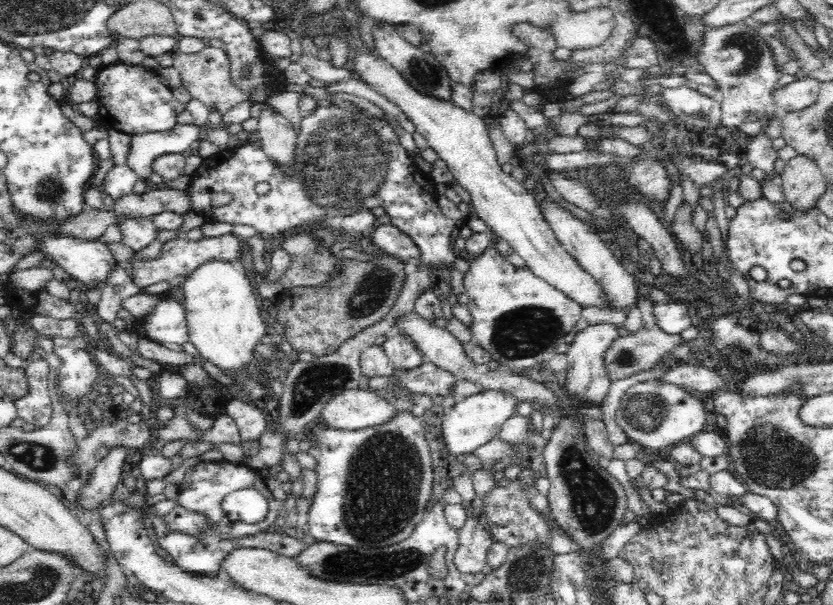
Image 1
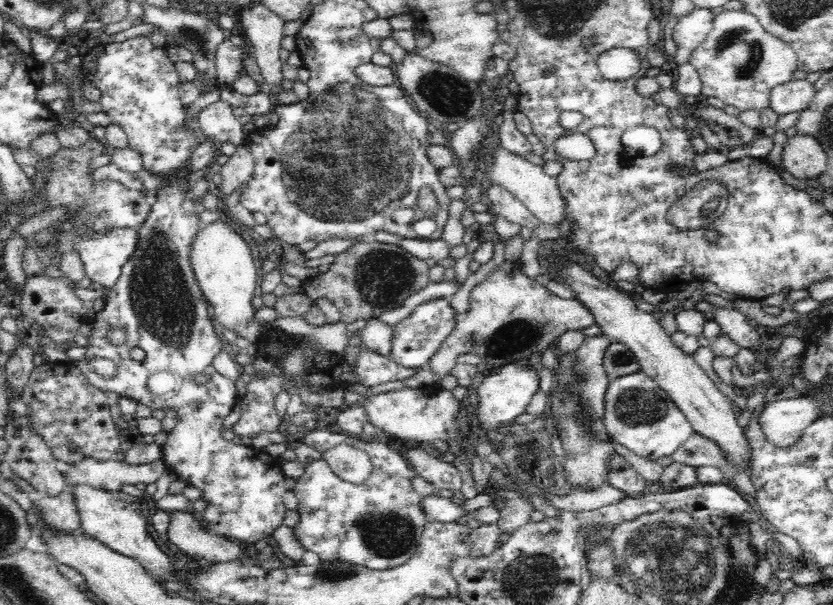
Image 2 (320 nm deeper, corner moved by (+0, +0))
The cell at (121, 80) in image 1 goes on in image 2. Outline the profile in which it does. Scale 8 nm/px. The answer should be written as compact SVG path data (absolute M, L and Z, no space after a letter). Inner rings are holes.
M137 36L123 42L98 42L84 56L82 72L86 80L100 90L99 103L102 110L110 116L111 124L122 127L129 138L129 147L141 154L143 168L150 170L154 177L171 183L160 186L150 195L152 210L146 222L137 229L139 246L122 265L116 284L106 292L104 309L91 317L93 327L85 346L84 358L73 360L71 363L86 375L92 386L104 392L117 392L120 396L132 398L151 409L176 410L177 424L168 433L168 440L161 450L161 459L166 463L167 469L177 473L178 478L186 484L200 488L204 492L202 499L206 501L206 508L202 510L202 522L208 528L206 531L226 539L237 538L241 542L258 542L264 537L271 536L276 528L284 524L287 509L282 503L282 496L287 490L284 483L286 476L280 469L282 459L271 457L263 449L234 444L222 436L224 418L230 414L230 410L239 400L234 381L224 375L216 375L210 377L206 384L196 384L192 377L210 372L213 358L222 351L224 339L212 326L208 302L201 293L191 265L191 247L200 230L200 220L194 207L196 200L188 196L188 188L195 178L189 174L189 159L199 144L196 142L196 134L187 129L185 105L180 101L178 93L178 87L182 82L174 63L166 55L163 47L154 45L150 37L146 36ZM116 327L124 329L128 335L126 342L120 346L112 344L107 339L107 332ZM136 346L146 352L142 362L134 361L130 356L130 350ZM93 358L108 358L114 361L118 367L118 374L112 378L98 376L88 366L88 361ZM156 374L170 374L174 378L174 384L170 382L170 394L152 393L148 384Z

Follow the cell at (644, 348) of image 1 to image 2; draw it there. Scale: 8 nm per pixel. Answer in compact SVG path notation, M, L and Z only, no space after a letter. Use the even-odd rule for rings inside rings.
M614 340L605 350L603 367L610 381L640 371L639 362L632 350Z

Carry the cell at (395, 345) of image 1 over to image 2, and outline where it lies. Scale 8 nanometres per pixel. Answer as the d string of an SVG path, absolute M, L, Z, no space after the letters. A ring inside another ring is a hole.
M436 298L432 302L424 302L393 327L391 357L400 366L410 368L426 367L446 337L456 326L456 317L449 298Z

